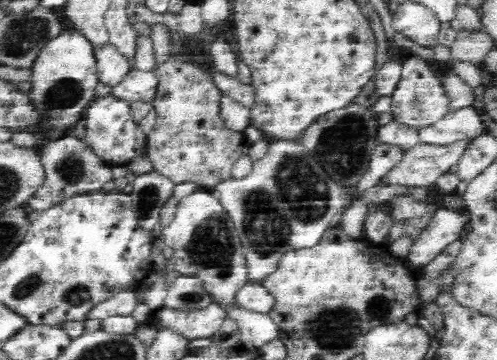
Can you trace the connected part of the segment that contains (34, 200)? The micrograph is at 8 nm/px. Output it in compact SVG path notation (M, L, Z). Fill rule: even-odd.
M71 133L58 140L47 141L37 151L44 167L45 180L27 200L27 204L39 213L72 196L98 192L113 178L111 167L100 160L84 140L74 138Z

